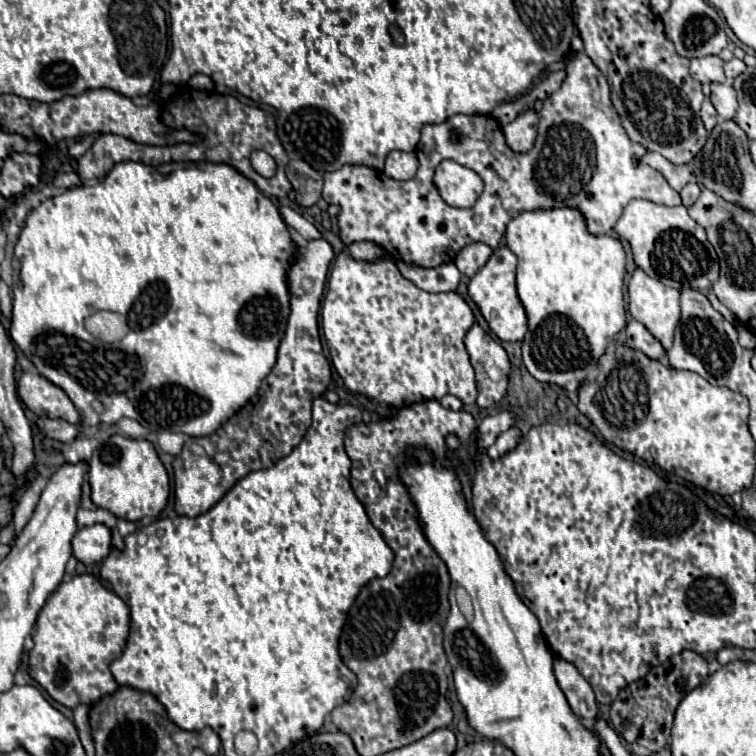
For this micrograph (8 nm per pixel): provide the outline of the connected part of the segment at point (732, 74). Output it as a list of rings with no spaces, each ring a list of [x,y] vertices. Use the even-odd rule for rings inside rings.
[[[731,59],[731,61],[727,61],[725,63],[725,77],[727,77],[727,81],[731,83],[739,73],[743,73],[743,69],[745,69],[745,63],[741,61],[741,59]]]

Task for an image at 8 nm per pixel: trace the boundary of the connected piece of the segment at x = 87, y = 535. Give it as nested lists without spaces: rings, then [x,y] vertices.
[[[101,523],[83,527],[73,537],[73,555],[85,565],[103,561],[111,549],[111,529]]]

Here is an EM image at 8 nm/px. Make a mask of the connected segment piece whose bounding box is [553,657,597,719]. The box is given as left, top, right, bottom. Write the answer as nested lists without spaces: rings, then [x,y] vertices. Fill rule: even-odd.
[[[555,657],[553,669],[555,669],[557,683],[559,683],[563,695],[567,697],[573,713],[579,719],[595,719],[595,715],[597,715],[595,693],[593,693],[591,685],[587,683],[587,679],[577,671],[577,667],[571,661]]]

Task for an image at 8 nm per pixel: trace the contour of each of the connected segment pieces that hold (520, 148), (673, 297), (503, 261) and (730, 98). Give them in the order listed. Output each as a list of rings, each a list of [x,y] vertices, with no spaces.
[[[527,109],[525,113],[517,115],[515,121],[511,121],[503,127],[507,145],[511,149],[515,149],[517,153],[529,151],[537,137],[537,125],[539,125],[539,115],[535,109]]]
[[[637,267],[631,281],[629,281],[629,313],[631,313],[633,319],[641,321],[649,329],[649,333],[663,343],[665,349],[669,349],[671,343],[673,343],[675,327],[677,327],[679,317],[681,317],[679,291],[673,289],[673,287],[663,285],[657,279],[651,279],[643,269]]]
[[[499,247],[493,251],[493,255],[485,263],[485,267],[481,267],[475,273],[475,277],[471,277],[471,281],[469,281],[471,299],[477,303],[485,321],[489,323],[491,331],[501,341],[523,341],[523,337],[527,333],[527,313],[517,295],[515,267],[517,267],[517,257],[507,247]]]
[[[711,83],[711,101],[723,119],[733,119],[737,111],[737,93],[729,83]]]

